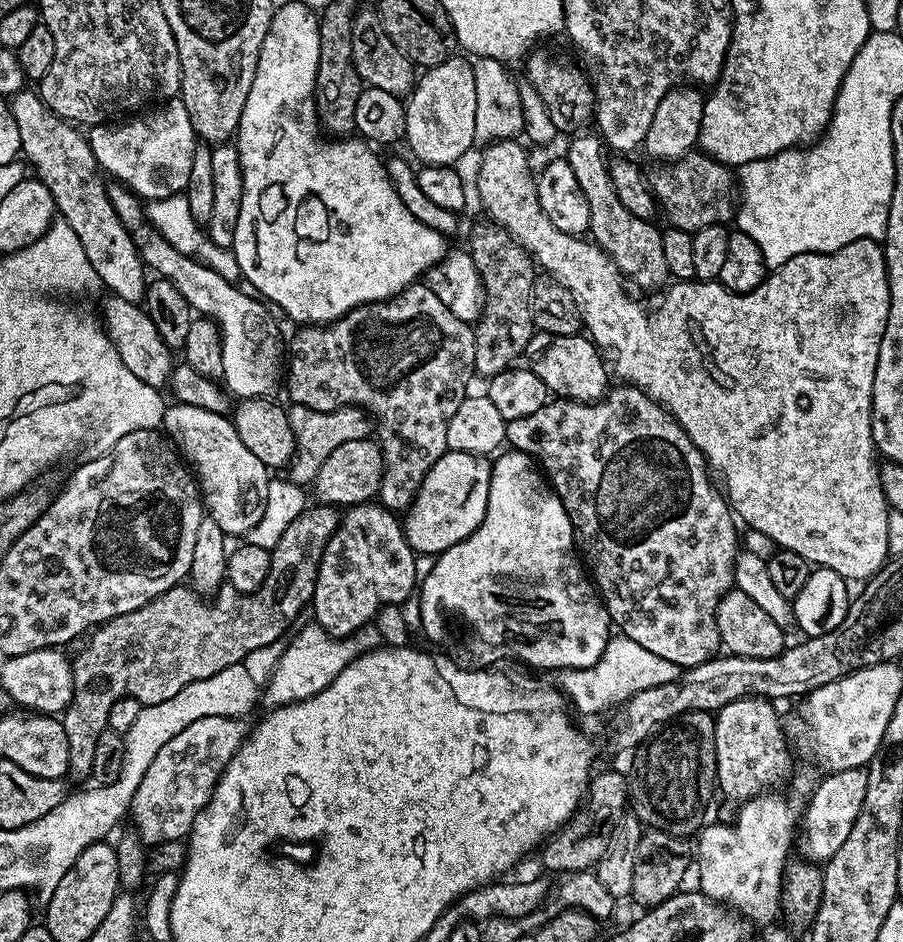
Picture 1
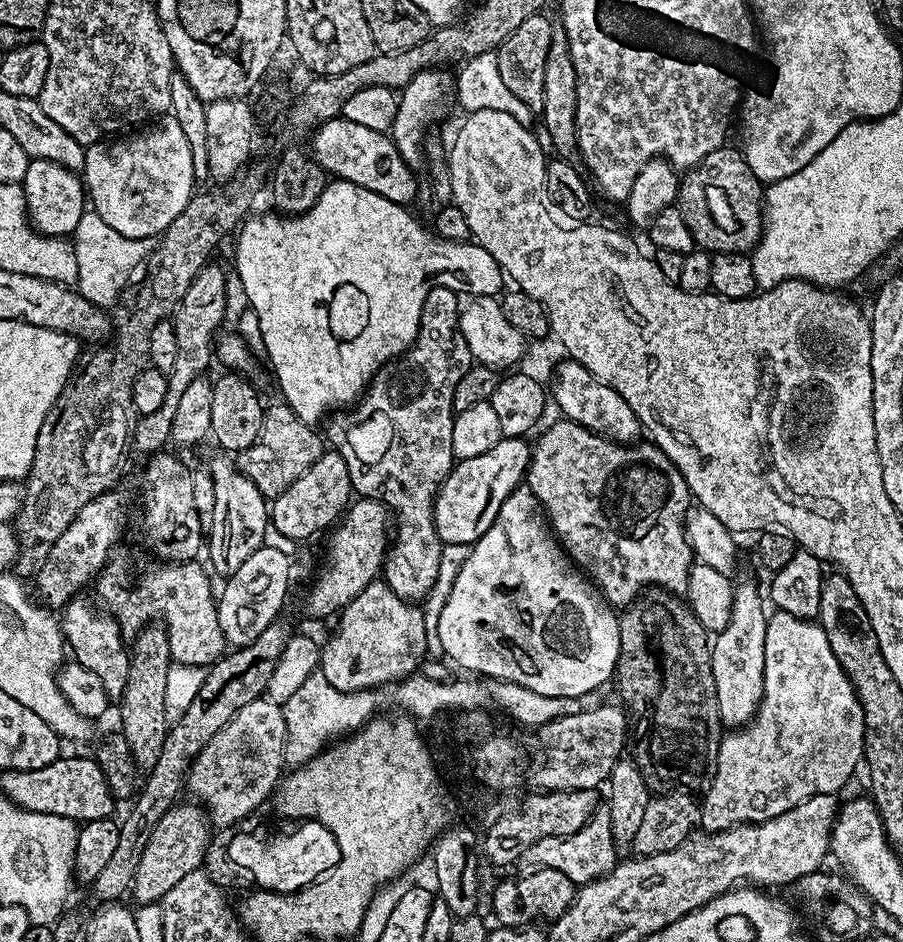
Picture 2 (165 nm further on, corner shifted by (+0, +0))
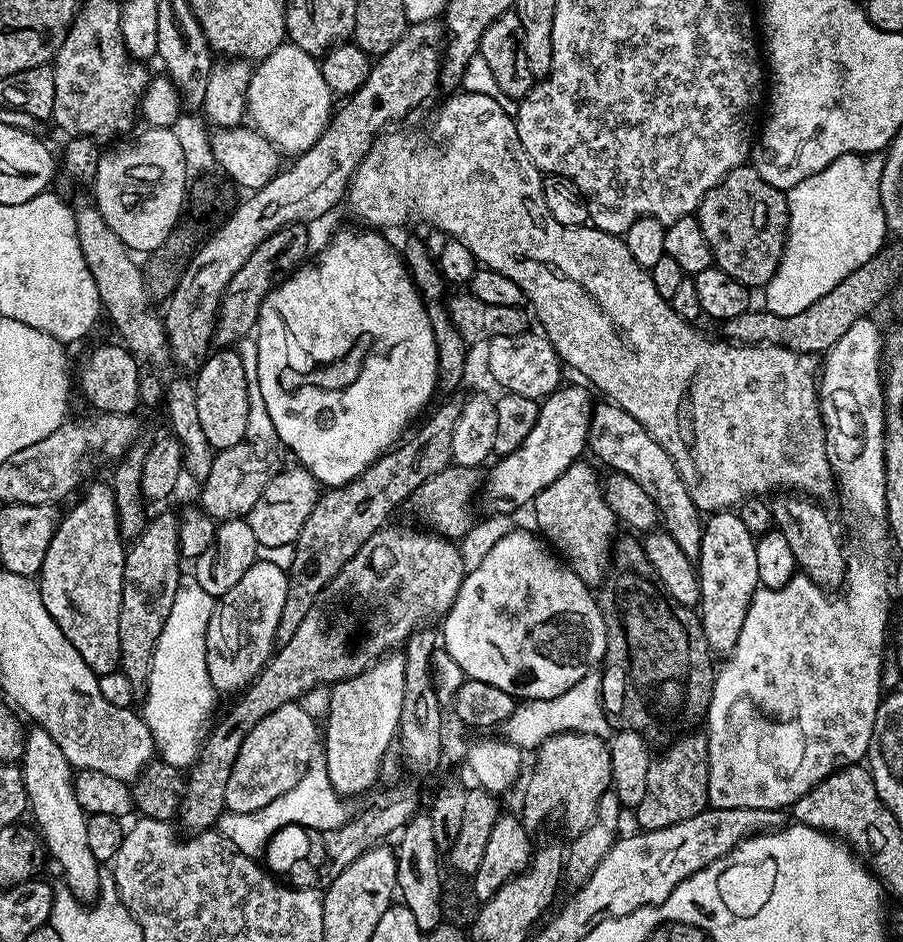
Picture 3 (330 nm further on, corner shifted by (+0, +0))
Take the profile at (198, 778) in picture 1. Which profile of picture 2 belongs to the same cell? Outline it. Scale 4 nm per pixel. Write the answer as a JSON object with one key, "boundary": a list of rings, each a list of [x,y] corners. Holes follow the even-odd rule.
{"boundary":[[[261,698],[250,702],[250,706],[242,706],[242,710],[238,710],[238,714],[234,714],[234,718],[230,718],[230,722],[226,722],[226,726],[222,726],[222,730],[218,730],[218,734],[214,734],[206,746],[202,746],[200,753],[192,760],[192,767],[188,769],[186,788],[197,796],[193,797],[202,805],[209,821],[217,829],[238,825],[239,820],[246,819],[267,796],[269,799],[273,795],[286,768],[287,738],[283,707]]]}

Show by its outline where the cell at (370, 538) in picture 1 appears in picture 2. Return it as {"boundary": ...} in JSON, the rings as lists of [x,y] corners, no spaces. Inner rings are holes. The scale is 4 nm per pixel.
{"boundary":[[[383,582],[368,584],[346,607],[340,609],[332,637],[319,649],[318,670],[334,686],[343,692],[356,692],[377,687],[379,683],[394,682],[409,677],[417,671],[421,660],[429,655],[430,639],[426,636],[423,607],[403,600]]]}

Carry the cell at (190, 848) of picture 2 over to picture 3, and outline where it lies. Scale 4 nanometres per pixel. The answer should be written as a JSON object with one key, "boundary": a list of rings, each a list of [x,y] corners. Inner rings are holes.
{"boundary":[[[392,527],[379,528],[364,543],[362,550],[358,550],[358,554],[354,554],[354,558],[350,558],[350,562],[342,566],[340,573],[317,594],[315,602],[310,606],[310,614],[302,618],[294,638],[290,638],[290,642],[280,644],[273,651],[272,659],[268,661],[267,666],[247,688],[243,689],[239,697],[241,700],[220,721],[216,720],[203,737],[200,753],[186,776],[184,800],[180,803],[178,813],[179,823],[184,823],[189,828],[189,833],[207,832],[219,825],[220,817],[226,811],[226,782],[230,782],[234,762],[238,762],[238,750],[242,750],[246,734],[250,734],[250,730],[254,730],[254,726],[258,726],[262,718],[274,714],[278,706],[297,703],[302,694],[318,686],[340,684],[343,680],[362,674],[389,650],[399,649],[408,637],[417,631],[418,626],[427,625],[424,623],[435,616],[447,616],[454,606],[465,578],[459,547],[451,539],[432,530],[403,532],[400,528]]]}

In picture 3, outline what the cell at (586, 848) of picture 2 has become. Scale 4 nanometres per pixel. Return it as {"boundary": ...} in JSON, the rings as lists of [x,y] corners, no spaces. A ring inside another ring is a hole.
{"boundary":[[[564,732],[550,736],[535,749],[536,765],[528,780],[528,792],[524,796],[524,827],[535,830],[543,820],[560,812],[566,827],[572,834],[579,834],[593,823],[596,807],[604,793],[612,786],[609,741],[594,734]]]}

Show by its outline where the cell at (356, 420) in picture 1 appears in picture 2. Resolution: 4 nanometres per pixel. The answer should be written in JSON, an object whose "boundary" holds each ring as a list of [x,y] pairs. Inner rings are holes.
{"boundary":[[[269,403],[264,409],[262,430],[258,438],[249,448],[238,453],[234,463],[242,475],[248,476],[250,482],[258,486],[263,496],[281,496],[294,481],[302,478],[302,474],[306,474],[306,470],[310,470],[310,466],[314,466],[314,462],[318,462],[318,458],[326,451],[325,437],[321,433],[320,437],[316,430],[313,425],[302,422],[302,418],[298,418],[298,414],[294,414],[288,404]]]}

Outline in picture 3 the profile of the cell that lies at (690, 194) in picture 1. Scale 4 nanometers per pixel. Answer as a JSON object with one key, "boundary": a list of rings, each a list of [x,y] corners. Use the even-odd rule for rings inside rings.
{"boundary":[[[755,166],[735,168],[730,174],[726,174],[726,178],[722,178],[722,182],[718,182],[718,186],[714,186],[714,190],[710,190],[702,198],[694,215],[702,226],[706,242],[710,242],[715,267],[730,274],[730,278],[738,278],[738,282],[742,282],[750,290],[763,289],[770,278],[774,278],[788,241],[788,198],[781,189],[770,186],[770,182],[766,182],[766,178],[758,174]]]}

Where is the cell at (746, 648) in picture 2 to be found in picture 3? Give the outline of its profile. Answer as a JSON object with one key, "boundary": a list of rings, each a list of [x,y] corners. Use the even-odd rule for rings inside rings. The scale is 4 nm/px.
{"boundary":[[[732,510],[711,513],[703,530],[698,557],[698,615],[709,648],[713,653],[727,654],[738,642],[738,634],[742,634],[742,622],[746,622],[746,610],[750,610],[756,589],[761,587],[758,578],[757,537],[746,530],[746,522],[742,522],[742,518]]]}

